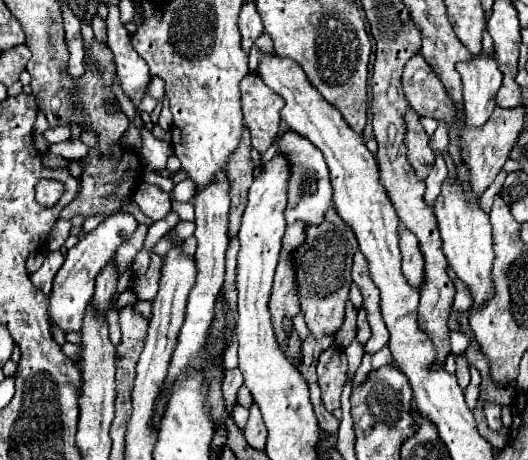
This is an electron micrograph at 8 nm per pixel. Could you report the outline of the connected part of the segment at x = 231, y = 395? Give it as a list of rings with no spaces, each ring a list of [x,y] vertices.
[[[239,369],[235,371],[227,371],[225,379],[223,379],[223,401],[225,401],[225,409],[227,409],[227,417],[231,417],[233,407],[237,405],[237,391],[243,385],[243,375],[239,373]]]

